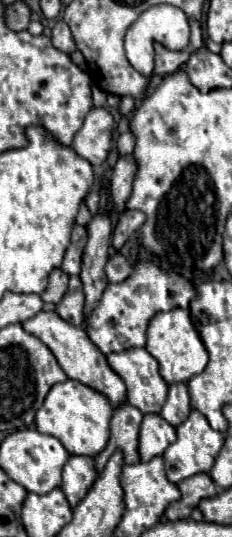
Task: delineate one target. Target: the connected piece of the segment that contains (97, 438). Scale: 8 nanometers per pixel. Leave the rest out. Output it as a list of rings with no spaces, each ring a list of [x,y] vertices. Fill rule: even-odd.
[[[68,379],[66,383],[58,383],[50,389],[44,409],[36,413],[36,429],[44,435],[56,437],[70,455],[96,457],[108,443],[112,413],[114,409],[102,393]]]

